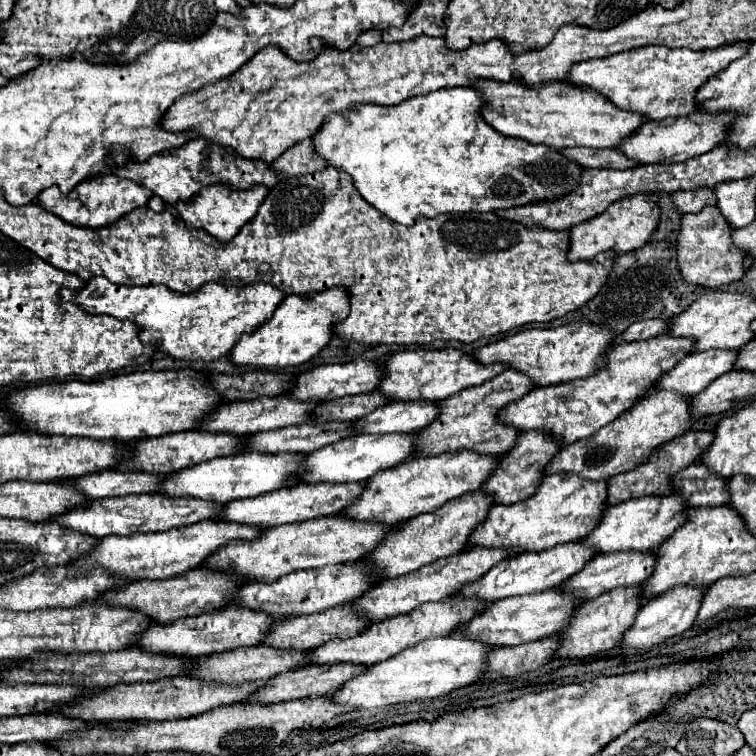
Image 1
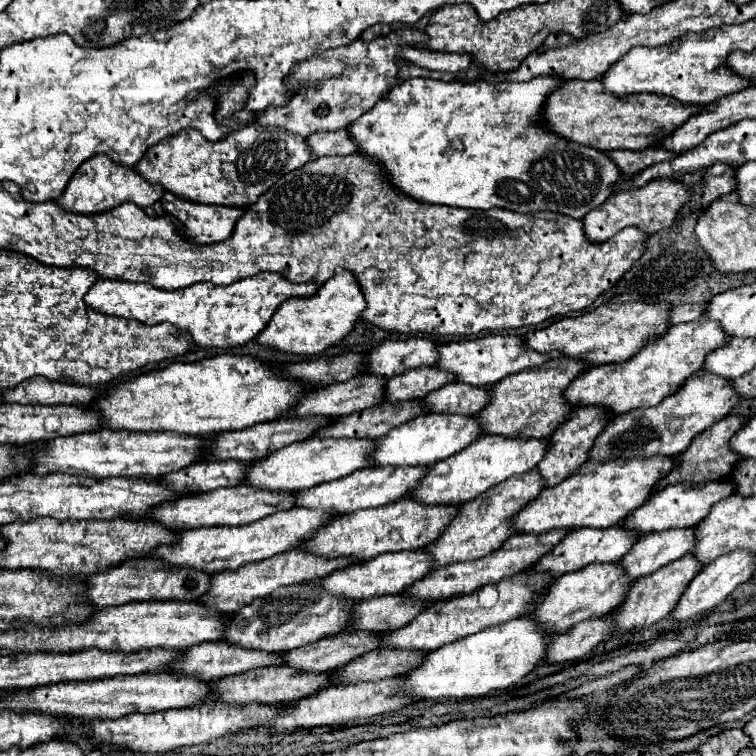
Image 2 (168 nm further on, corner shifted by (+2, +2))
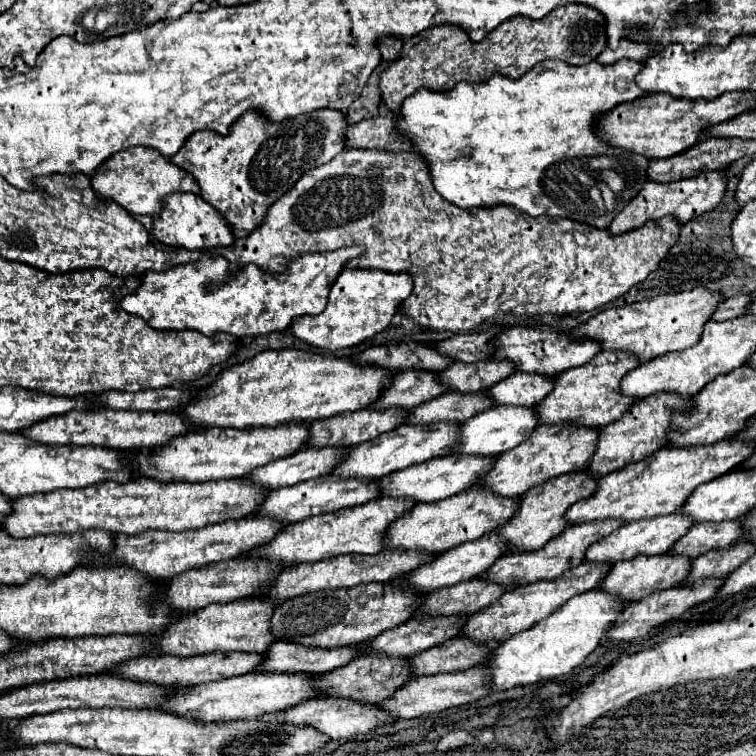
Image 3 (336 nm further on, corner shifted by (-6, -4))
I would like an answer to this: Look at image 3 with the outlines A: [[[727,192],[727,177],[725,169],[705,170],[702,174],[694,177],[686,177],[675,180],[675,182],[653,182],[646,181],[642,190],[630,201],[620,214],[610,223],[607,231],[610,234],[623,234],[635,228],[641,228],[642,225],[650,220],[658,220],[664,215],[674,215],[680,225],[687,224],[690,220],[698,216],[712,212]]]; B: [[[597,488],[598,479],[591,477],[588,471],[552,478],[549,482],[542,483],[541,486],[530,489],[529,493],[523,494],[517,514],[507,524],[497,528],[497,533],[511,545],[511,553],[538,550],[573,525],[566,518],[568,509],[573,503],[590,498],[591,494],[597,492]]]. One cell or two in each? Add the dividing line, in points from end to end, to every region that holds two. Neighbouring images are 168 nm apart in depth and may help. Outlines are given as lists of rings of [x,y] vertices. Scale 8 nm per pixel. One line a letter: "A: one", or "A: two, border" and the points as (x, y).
A: one
B: one

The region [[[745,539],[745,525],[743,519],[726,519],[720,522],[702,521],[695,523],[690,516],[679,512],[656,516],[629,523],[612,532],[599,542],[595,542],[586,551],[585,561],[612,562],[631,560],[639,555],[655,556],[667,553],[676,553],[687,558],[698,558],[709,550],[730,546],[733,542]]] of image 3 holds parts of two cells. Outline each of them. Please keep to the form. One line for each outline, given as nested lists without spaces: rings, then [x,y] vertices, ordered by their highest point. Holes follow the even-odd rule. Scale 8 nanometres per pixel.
[[[679,512],[624,523],[621,528],[612,532],[610,536],[606,536],[606,538],[590,546],[588,551],[586,551],[585,561],[616,563],[618,561],[631,560],[631,558],[636,558],[639,555],[655,556],[667,554],[671,547],[678,542],[678,539],[688,533],[694,523],[695,520],[693,518],[684,516]]]
[[[726,519],[720,522],[702,521],[694,523],[688,533],[678,539],[669,553],[698,558],[709,550],[730,546],[733,542],[745,539],[743,519]]]

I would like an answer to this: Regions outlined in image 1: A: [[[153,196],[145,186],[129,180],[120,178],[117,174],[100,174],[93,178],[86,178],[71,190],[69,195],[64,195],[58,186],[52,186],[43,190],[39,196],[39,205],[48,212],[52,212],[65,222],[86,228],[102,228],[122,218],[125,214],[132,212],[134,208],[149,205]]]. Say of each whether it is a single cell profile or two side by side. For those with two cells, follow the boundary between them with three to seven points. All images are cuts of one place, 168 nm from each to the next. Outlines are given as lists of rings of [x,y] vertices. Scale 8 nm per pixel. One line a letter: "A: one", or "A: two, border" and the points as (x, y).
A: one

